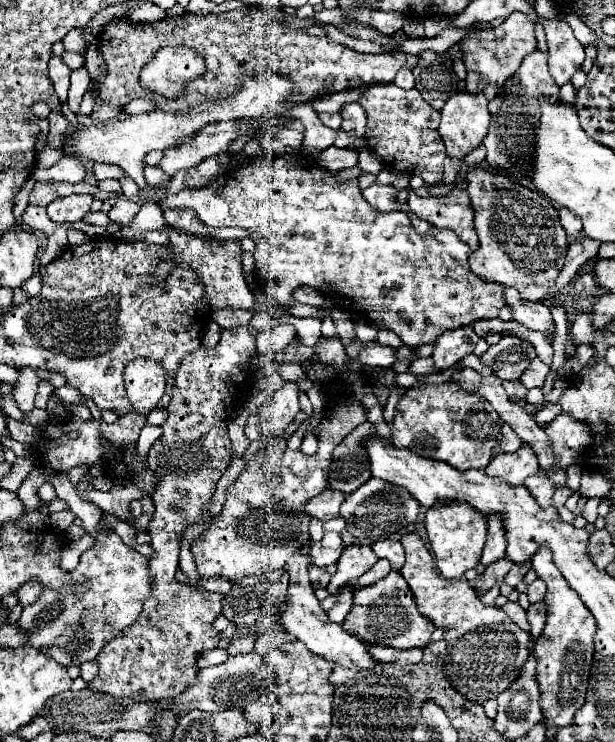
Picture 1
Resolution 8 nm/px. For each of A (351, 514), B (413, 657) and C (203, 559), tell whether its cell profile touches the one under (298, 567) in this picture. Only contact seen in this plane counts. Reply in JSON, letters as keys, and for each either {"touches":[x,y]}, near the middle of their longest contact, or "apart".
{"A":"apart","B":{"touches":[369,653]},"C":{"touches":[291,555]}}

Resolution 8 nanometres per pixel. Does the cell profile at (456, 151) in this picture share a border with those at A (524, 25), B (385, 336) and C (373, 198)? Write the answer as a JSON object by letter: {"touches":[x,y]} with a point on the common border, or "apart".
{"A":{"touches":[477,92]},"B":"apart","C":"apart"}

